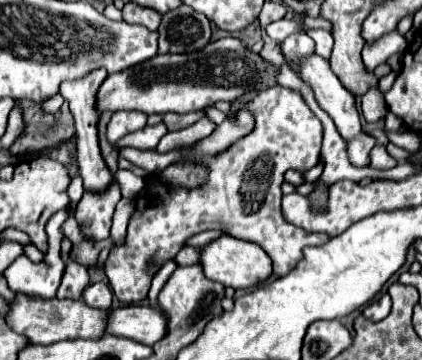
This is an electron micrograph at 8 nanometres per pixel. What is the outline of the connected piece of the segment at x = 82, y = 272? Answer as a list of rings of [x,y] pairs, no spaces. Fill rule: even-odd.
[[[70,261],[64,269],[62,283],[58,287],[56,299],[80,299],[84,287],[90,283],[88,269],[76,261]]]

